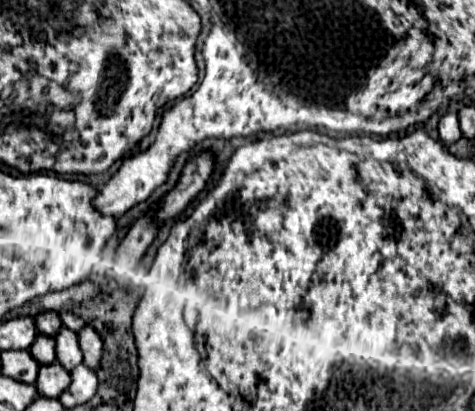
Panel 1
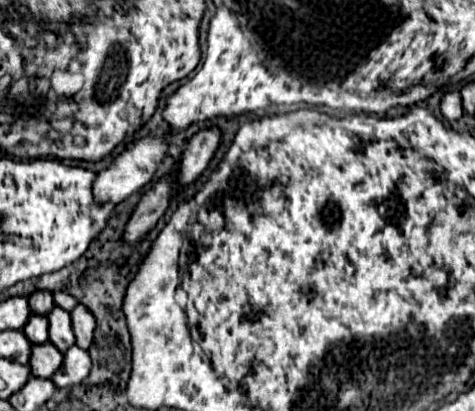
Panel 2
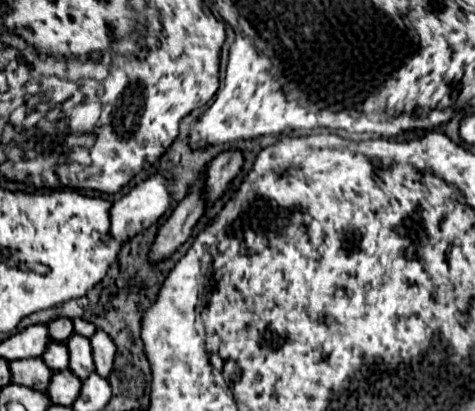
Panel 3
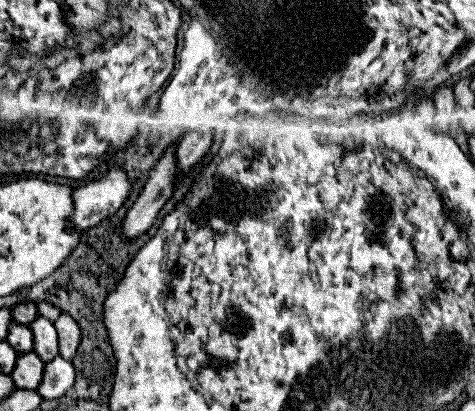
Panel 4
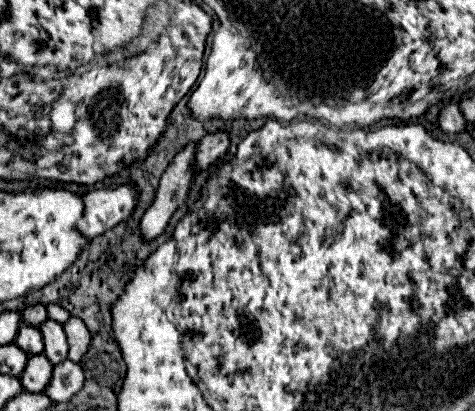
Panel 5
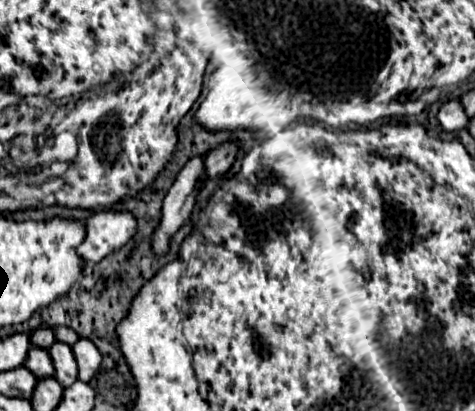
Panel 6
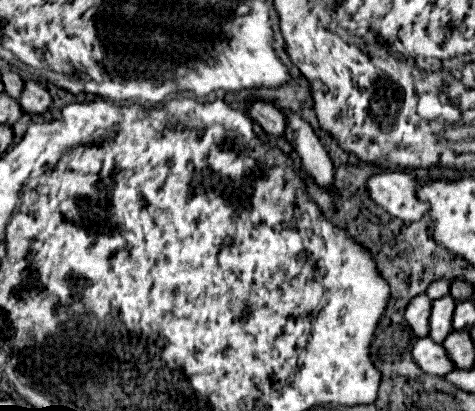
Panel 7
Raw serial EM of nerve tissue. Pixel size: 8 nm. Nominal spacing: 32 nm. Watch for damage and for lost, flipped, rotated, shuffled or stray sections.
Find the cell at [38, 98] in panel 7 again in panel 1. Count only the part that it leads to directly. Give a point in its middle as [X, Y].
[450, 130]

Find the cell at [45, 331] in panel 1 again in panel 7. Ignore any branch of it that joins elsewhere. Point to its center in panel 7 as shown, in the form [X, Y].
[459, 291]

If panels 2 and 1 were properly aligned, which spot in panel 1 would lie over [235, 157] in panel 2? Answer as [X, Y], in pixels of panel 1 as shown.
[231, 175]

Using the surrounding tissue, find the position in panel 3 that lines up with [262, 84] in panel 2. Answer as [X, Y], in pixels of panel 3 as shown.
[282, 111]

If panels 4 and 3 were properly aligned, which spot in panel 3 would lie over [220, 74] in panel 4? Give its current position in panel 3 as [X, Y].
[264, 89]

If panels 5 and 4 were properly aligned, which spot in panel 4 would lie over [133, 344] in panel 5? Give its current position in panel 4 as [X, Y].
[121, 339]

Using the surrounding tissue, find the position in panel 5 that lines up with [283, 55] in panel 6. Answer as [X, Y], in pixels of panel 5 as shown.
[286, 49]

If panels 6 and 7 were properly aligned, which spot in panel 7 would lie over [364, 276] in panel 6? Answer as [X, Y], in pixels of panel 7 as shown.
[131, 256]

